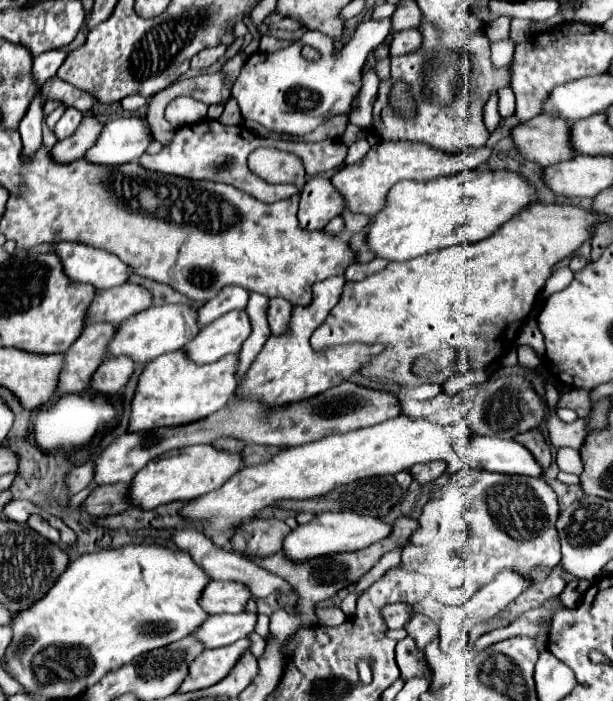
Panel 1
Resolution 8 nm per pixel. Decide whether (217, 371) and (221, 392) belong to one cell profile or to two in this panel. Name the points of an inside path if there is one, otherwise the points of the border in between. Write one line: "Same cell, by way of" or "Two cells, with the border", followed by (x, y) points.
Same cell, by way of (220, 382)

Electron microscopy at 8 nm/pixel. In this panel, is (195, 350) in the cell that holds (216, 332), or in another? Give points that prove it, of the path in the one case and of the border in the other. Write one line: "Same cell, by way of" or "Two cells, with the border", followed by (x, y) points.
Same cell, by way of (205, 341)

